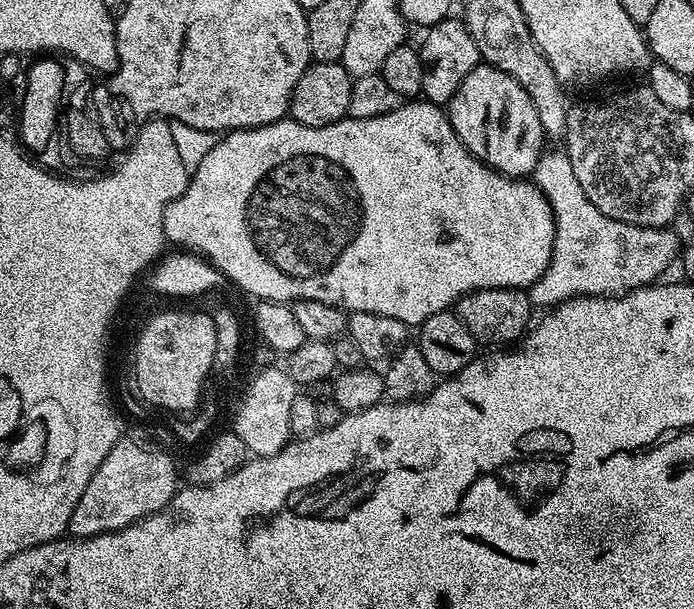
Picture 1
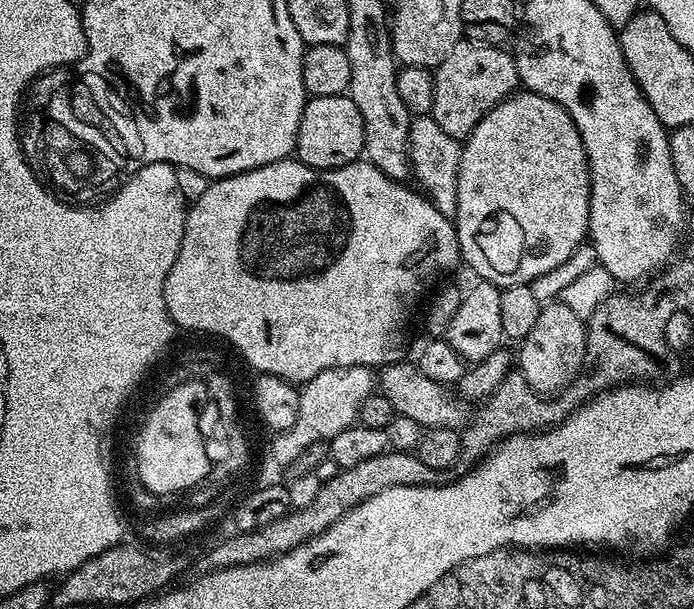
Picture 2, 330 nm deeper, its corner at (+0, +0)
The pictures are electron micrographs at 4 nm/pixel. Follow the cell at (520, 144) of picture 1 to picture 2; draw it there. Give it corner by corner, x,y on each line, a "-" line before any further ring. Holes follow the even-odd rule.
527,90
517,91
515,94
507,96
498,106
494,106
474,126
474,130
463,141
460,150
460,161
458,162
458,210
454,217
456,226
456,237
460,247
460,255
463,263
469,264
480,280
489,280
497,288
503,290
510,286
519,284
531,285
535,281
543,281
555,268
560,268
576,251
580,248
580,243
585,243
588,235
588,219
590,218
590,190
592,189
592,179
588,173
588,155
582,146
582,138
566,110
558,106
558,102
550,102
537,92

